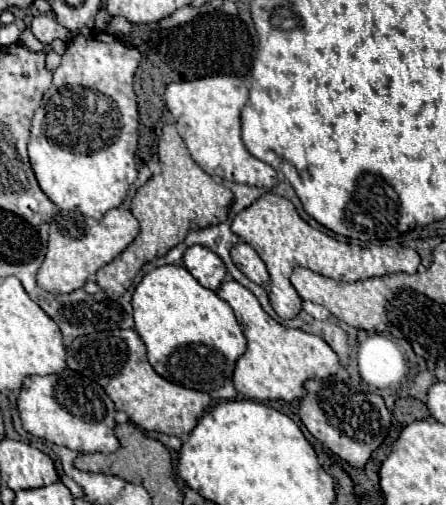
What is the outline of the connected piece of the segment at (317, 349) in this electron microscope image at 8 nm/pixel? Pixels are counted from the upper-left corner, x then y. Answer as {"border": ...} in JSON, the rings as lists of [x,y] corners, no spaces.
{"border":[[[225,280],[217,294],[233,308],[237,322],[241,324],[241,330],[247,338],[247,352],[237,360],[235,372],[233,372],[233,384],[239,394],[251,400],[301,400],[307,390],[305,380],[309,378],[329,378],[333,376],[341,362],[339,356],[331,350],[331,346],[313,334],[307,334],[303,330],[285,328],[279,322],[275,322],[259,304],[255,294],[241,286],[235,280]]]}

